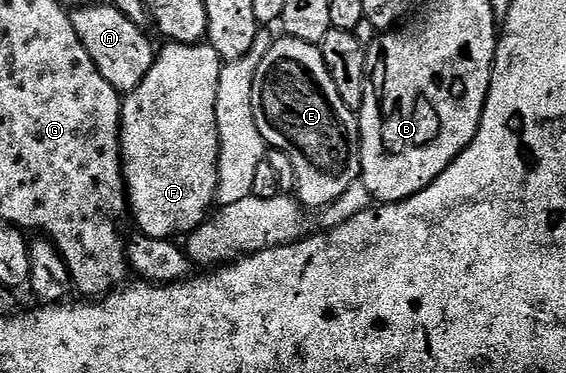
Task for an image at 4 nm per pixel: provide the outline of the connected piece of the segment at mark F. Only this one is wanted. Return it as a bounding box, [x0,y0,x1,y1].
[118,42,225,239]

